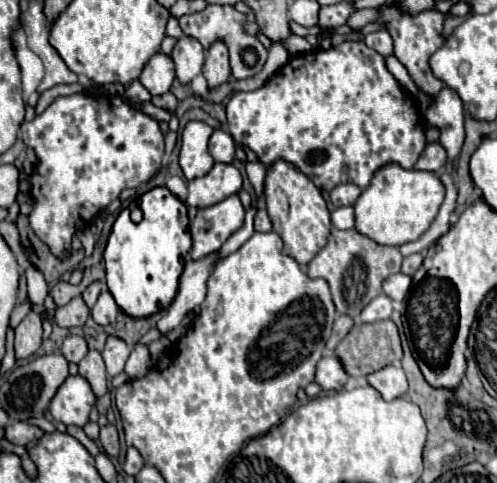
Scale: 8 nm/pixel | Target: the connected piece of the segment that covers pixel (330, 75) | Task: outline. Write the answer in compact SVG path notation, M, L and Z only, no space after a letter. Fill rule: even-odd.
M344 41L328 49L294 55L260 89L236 91L226 105L226 117L234 141L248 145L266 167L276 159L284 159L310 177L316 187L326 191L342 183L344 169L346 183L354 183L362 189L370 183L372 171L384 163L394 161L412 169L426 147L426 133L414 99L392 77L386 59L366 47L364 41Z

